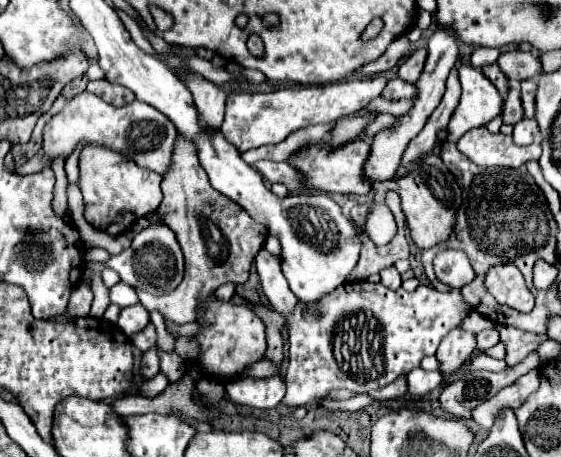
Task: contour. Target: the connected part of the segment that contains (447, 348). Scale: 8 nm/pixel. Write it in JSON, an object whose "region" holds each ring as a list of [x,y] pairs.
{"region":[[[459,327],[453,329],[437,349],[439,373],[445,379],[449,379],[471,359],[473,351],[475,351],[475,335],[461,331]]]}

